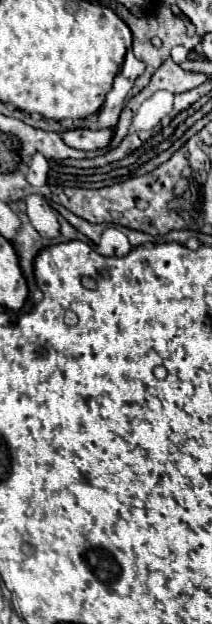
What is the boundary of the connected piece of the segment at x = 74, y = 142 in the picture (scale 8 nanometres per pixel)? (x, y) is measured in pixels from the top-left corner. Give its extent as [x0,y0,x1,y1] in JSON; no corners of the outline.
[61,130,113,150]

